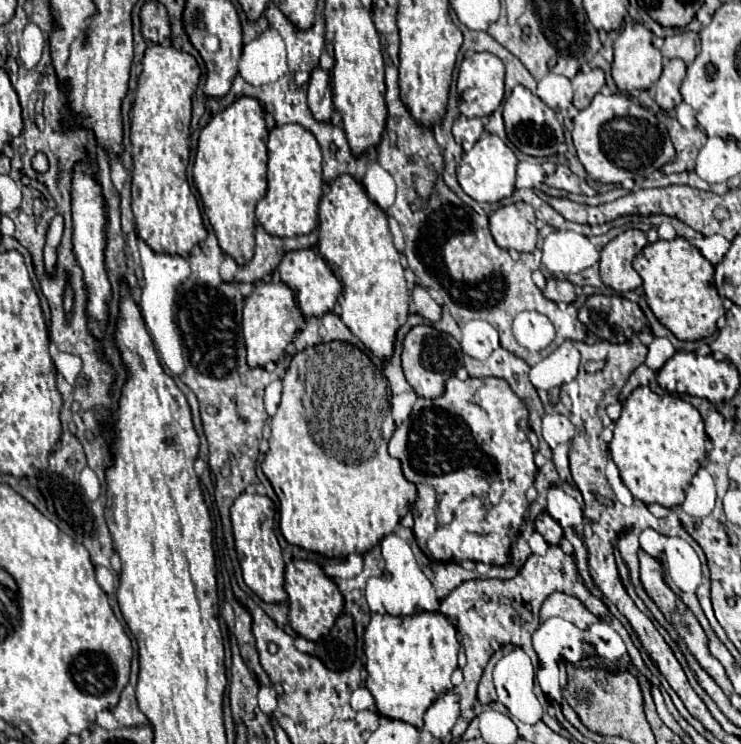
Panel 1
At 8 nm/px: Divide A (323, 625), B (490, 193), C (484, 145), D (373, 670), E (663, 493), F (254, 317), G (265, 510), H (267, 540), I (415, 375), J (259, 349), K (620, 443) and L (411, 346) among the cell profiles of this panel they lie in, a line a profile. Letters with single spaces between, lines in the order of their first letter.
A
B C
D
E K
F J
G H
I L

